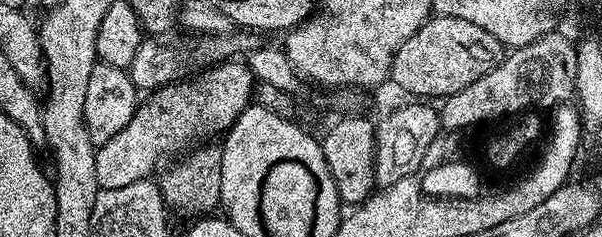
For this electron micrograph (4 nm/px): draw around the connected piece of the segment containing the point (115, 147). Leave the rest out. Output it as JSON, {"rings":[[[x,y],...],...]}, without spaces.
{"rings":[[[225,61],[205,70],[198,79],[190,81],[177,81],[173,84],[165,84],[162,87],[149,92],[145,99],[137,106],[134,117],[123,131],[116,133],[114,137],[97,148],[95,155],[95,169],[97,170],[98,185],[101,190],[122,189],[139,179],[149,178],[156,164],[191,150],[198,142],[207,140],[216,133],[218,135],[227,132],[232,123],[247,108],[252,99],[252,91],[256,86],[255,75],[249,70],[247,64],[240,61]]]}

